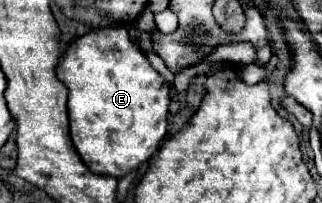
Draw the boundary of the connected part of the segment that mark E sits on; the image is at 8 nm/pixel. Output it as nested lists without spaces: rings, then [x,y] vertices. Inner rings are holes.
[[[127,27],[91,29],[71,41],[57,65],[57,77],[69,89],[71,141],[93,173],[121,179],[137,171],[159,151],[161,139],[167,133],[171,85],[131,41]]]

